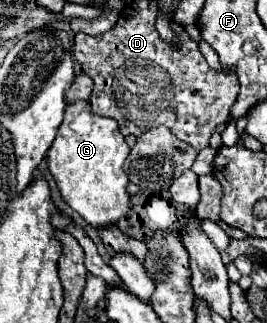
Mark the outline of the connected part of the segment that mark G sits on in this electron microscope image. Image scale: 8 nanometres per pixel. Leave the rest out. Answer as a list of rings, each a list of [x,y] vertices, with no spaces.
[[[88,102],[66,106],[64,122],[48,150],[48,166],[58,182],[62,198],[96,230],[116,224],[132,210],[128,194],[130,180],[124,172],[124,160],[128,154],[130,146],[118,130],[116,120],[92,114]]]

